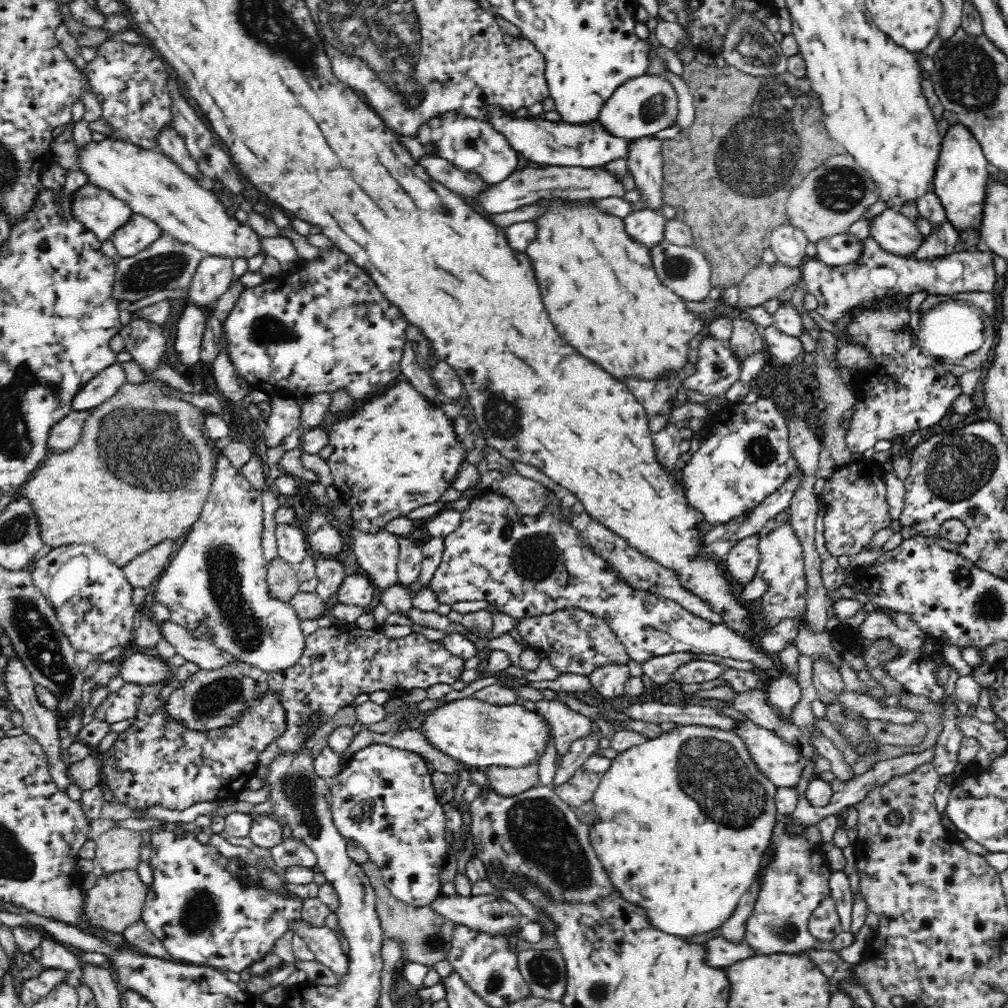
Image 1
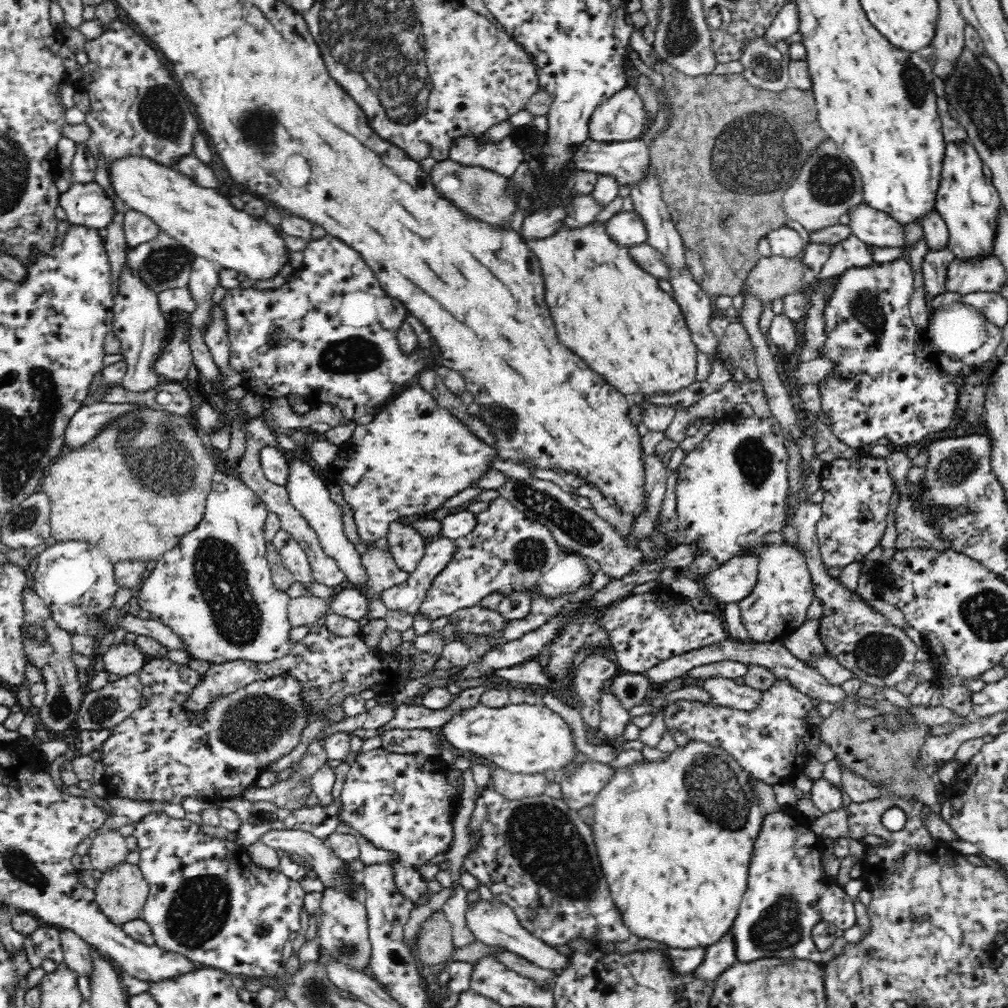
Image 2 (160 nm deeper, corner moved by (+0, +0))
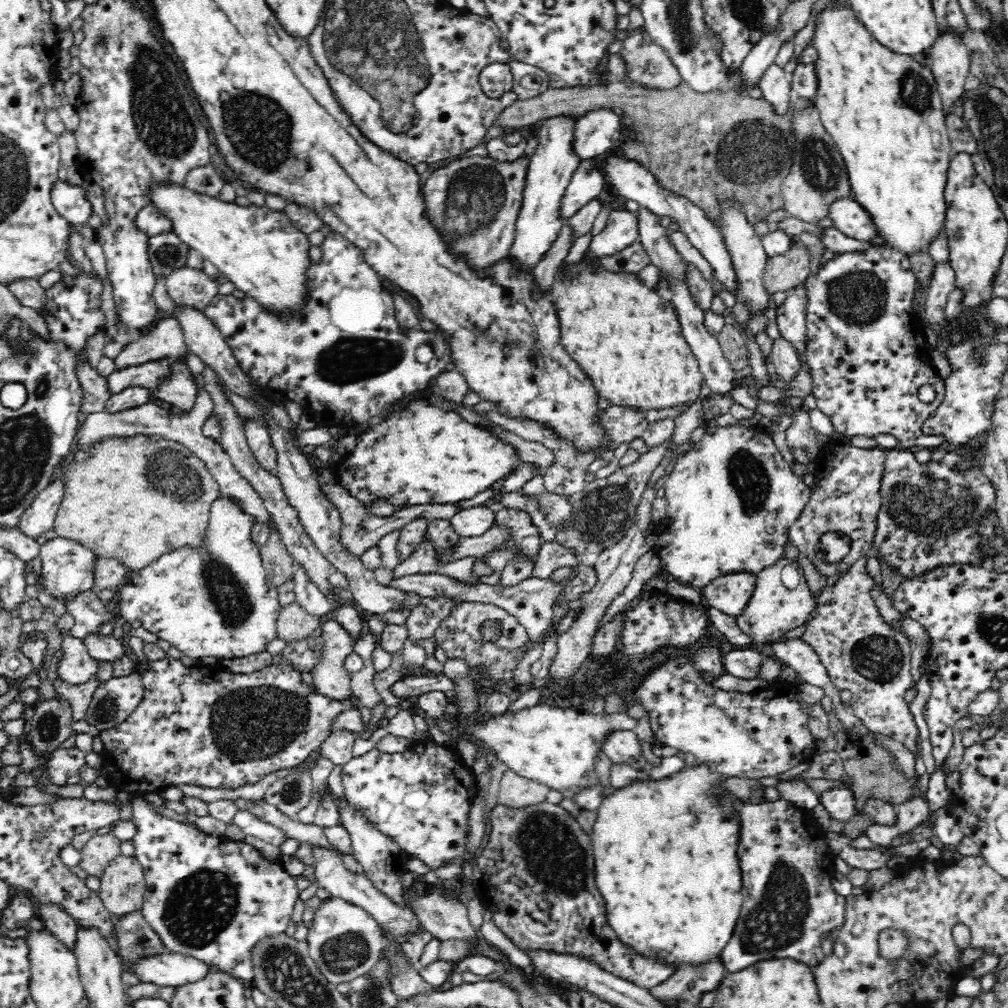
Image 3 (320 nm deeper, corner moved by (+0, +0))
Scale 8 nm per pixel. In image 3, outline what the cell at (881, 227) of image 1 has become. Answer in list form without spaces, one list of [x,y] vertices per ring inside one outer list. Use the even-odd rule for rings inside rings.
[[[843,199],[831,208],[832,226],[846,236],[869,243],[881,243],[874,218],[856,201]]]

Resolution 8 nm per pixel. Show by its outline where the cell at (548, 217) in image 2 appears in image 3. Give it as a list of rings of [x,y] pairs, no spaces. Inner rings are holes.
[[[583,160],[560,202],[558,215],[562,222],[572,219],[590,200],[604,194],[605,189],[605,176],[597,160]]]

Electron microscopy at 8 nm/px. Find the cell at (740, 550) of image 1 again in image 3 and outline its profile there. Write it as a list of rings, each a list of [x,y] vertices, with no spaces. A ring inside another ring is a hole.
[[[748,571],[723,574],[712,579],[699,592],[705,602],[732,618],[740,616],[755,589],[757,575]]]

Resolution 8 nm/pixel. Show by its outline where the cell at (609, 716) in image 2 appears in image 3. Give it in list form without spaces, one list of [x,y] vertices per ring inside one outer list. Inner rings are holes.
[[[612,729],[602,740],[601,751],[612,762],[633,764],[642,754],[638,737],[633,731]]]

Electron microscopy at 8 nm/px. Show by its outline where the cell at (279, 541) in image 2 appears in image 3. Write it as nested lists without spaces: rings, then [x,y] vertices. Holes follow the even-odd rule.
[[[295,562],[292,573],[292,581],[294,584],[295,600],[302,605],[306,611],[315,616],[329,617],[334,602],[330,601],[326,594],[316,586],[316,583],[308,577],[308,571],[302,563]]]

